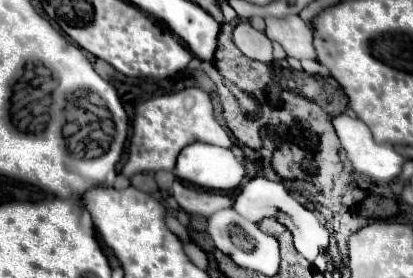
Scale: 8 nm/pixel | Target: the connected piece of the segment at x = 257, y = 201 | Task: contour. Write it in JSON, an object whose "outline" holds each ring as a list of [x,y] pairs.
{"outline":[[[252,178],[248,180],[242,190],[238,192],[236,196],[236,210],[242,214],[246,212],[252,212],[252,220],[260,222],[264,218],[274,218],[276,222],[280,222],[284,228],[288,228],[294,236],[294,244],[296,244],[296,250],[308,258],[310,262],[316,260],[318,254],[322,254],[326,248],[328,248],[328,226],[324,222],[324,218],[318,214],[318,212],[312,212],[312,210],[306,210],[280,182],[272,182],[272,180],[266,180],[266,178]]]}

